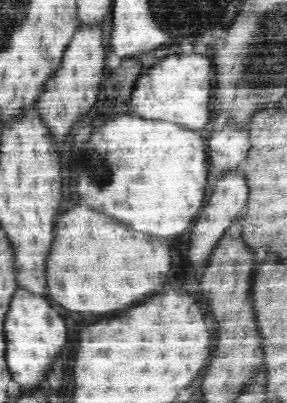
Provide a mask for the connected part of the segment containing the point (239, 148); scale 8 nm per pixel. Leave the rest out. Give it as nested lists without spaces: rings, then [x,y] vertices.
[[[219,128],[221,132],[209,138],[209,164],[211,164],[211,174],[219,178],[225,170],[235,170],[239,168],[249,150],[249,138],[247,130],[237,130],[237,128]]]

